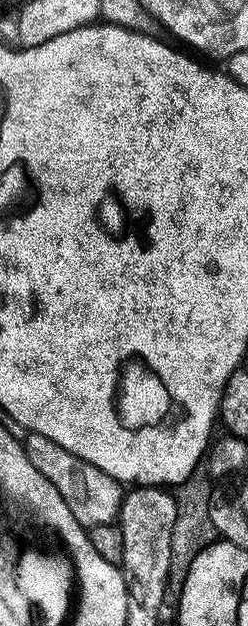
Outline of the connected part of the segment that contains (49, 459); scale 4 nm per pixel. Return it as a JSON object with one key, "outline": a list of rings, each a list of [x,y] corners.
{"outline":[[[28,433],[25,445],[29,460],[33,460],[37,472],[41,472],[41,476],[45,476],[45,480],[49,480],[57,492],[61,492],[65,504],[69,504],[69,512],[77,516],[77,524],[90,531],[101,525],[114,526],[118,523],[119,514],[123,511],[125,490],[117,479],[101,472],[94,461],[73,456],[73,452],[69,452],[64,443],[52,437]]]}

